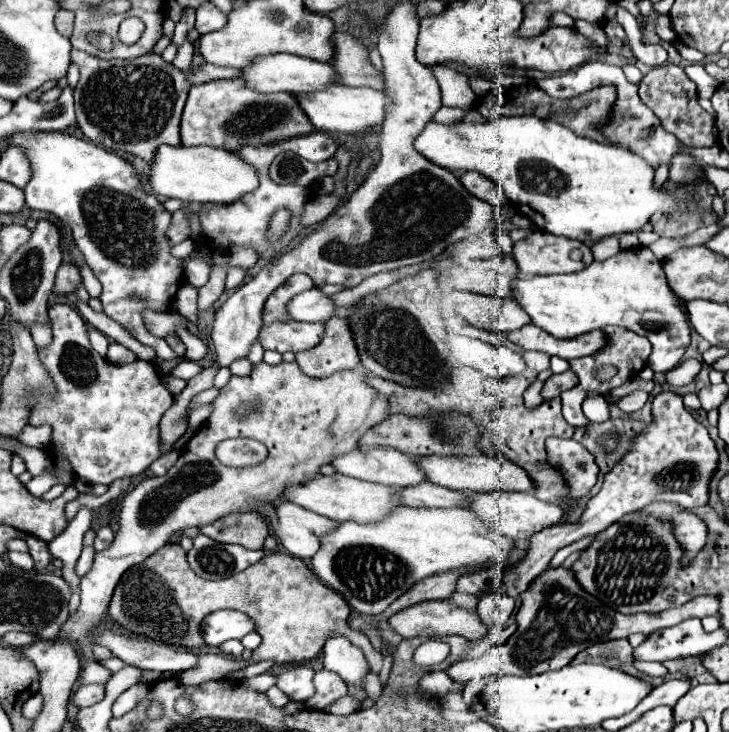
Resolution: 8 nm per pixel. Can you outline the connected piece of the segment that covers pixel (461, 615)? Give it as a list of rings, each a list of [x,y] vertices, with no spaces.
[[[447,599],[437,603],[419,603],[417,607],[407,607],[389,619],[389,625],[403,637],[445,637],[445,635],[461,635],[469,641],[479,641],[487,635],[487,627],[477,619],[475,611],[465,611],[461,607],[451,605]]]

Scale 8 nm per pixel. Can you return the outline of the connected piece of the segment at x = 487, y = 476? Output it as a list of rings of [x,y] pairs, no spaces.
[[[431,455],[429,459],[419,459],[421,467],[425,467],[425,475],[431,483],[443,485],[447,489],[457,491],[475,491],[475,493],[487,493],[487,491],[531,491],[535,487],[533,479],[527,475],[523,467],[517,467],[513,461],[497,455],[473,455],[473,457],[441,457]]]

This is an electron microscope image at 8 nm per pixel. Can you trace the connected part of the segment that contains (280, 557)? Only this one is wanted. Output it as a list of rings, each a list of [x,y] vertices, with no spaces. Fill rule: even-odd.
[[[167,543],[149,559],[145,559],[137,567],[131,567],[123,575],[113,593],[109,617],[131,633],[145,635],[167,645],[201,649],[201,621],[217,609],[237,609],[259,621],[261,647],[253,651],[248,662],[229,659],[221,653],[199,655],[199,665],[179,677],[183,685],[199,685],[211,679],[219,681],[229,671],[265,659],[273,659],[279,665],[305,663],[321,653],[327,635],[331,635],[333,631],[339,631],[339,635],[349,637],[349,641],[363,649],[371,673],[381,671],[383,655],[371,647],[369,637],[365,637],[363,633],[357,635],[347,625],[347,617],[351,613],[347,601],[337,591],[321,583],[301,559],[287,553],[265,555],[259,563],[237,575],[219,581],[207,581],[193,573],[187,563],[187,553],[179,543]]]

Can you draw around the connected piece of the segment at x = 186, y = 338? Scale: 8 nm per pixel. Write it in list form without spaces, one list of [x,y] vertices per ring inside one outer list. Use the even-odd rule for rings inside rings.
[[[179,327],[179,329],[177,329],[177,335],[179,335],[179,339],[185,343],[185,347],[187,347],[187,353],[185,353],[187,359],[199,361],[199,359],[205,357],[207,347],[205,347],[205,343],[203,343],[201,337],[195,337],[195,335],[189,333],[185,327]]]

